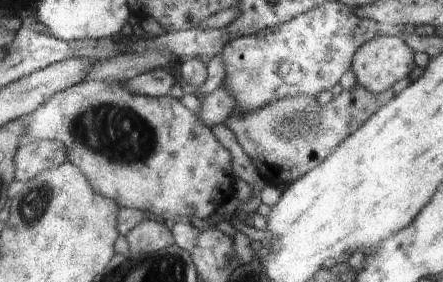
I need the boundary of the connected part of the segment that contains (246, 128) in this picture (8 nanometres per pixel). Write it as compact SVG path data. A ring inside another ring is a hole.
M405 77L383 93L370 93L356 84L324 106L320 105L315 97L284 97L242 114L232 112L224 119L223 124L235 134L239 145L251 158L267 185L288 186L320 165L341 141L360 129L377 109L392 101L411 83L412 78Z

